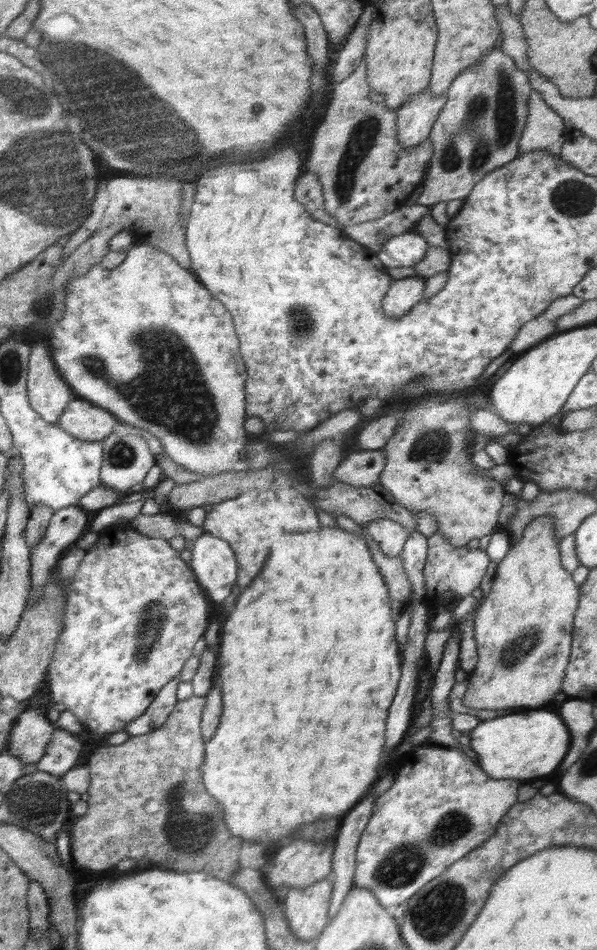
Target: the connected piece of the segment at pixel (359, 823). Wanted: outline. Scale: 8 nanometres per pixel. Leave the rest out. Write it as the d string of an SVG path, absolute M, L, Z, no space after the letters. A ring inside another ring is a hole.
M368 796L362 800L350 814L346 814L335 836L335 847L332 855L333 891L330 904L327 908L329 920L336 916L339 907L346 895L354 886L355 852L359 843L361 832L372 814L375 800Z

